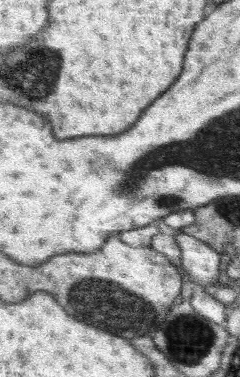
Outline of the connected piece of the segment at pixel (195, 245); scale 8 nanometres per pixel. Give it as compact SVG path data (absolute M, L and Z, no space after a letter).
M172 231L181 250L181 266L189 274L196 286L209 286L219 280L219 272L223 271L221 255L206 243L191 236Z

